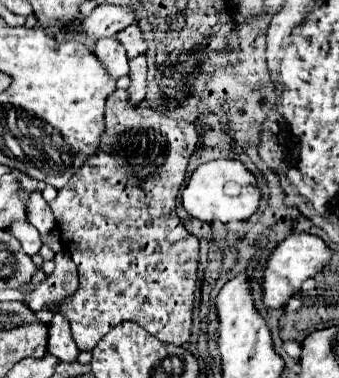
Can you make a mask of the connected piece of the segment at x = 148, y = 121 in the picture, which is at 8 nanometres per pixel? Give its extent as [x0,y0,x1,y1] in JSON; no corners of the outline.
[49,90,199,350]

